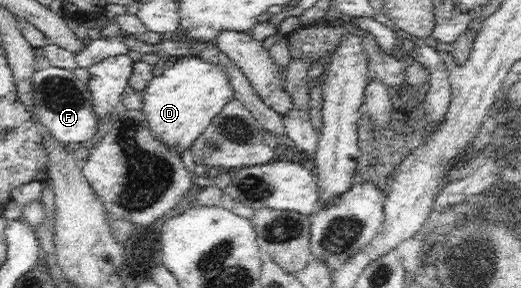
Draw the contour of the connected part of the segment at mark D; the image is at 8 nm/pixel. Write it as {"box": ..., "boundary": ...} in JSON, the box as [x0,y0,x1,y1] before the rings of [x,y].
{"box":[141,56,234,155],"boundary":[[[182,56],[174,66],[164,66],[162,74],[150,80],[143,91],[141,110],[154,137],[182,155],[196,143],[230,100],[234,100],[234,88],[225,68],[199,56]]]}

